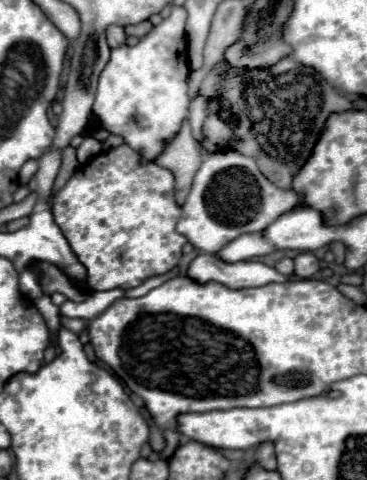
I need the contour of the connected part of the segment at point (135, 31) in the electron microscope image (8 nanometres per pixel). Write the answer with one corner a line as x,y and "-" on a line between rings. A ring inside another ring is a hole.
145,20
145,22
139,22
139,24
133,24
133,26
125,26
125,32
129,34
129,36
137,36
137,38
141,38
141,36
145,36
149,30
151,30
151,22
149,20

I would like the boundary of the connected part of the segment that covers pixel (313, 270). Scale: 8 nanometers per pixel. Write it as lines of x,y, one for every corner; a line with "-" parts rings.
303,252
295,256
295,274
299,278
311,278
319,272
319,260
311,252

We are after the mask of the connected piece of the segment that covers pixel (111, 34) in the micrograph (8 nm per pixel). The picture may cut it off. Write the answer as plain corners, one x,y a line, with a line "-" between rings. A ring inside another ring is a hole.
115,24
105,30
105,36
107,36
107,42
109,42
111,48
121,46
121,44
125,42
125,32
123,32
123,28
121,28
121,26
115,26

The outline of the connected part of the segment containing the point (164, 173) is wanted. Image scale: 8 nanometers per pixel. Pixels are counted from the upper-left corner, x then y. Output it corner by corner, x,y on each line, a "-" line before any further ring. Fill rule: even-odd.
127,144
105,150
97,154
93,162
79,168
53,198
53,216
57,226
61,226
61,232
65,234
73,254
77,254
85,270
89,270
89,282
85,282
85,286
81,286
81,282
73,282
85,292
103,292
115,288
129,290
153,276
163,276
179,264
181,248
187,242
187,238
175,230
181,208
175,204
173,174
155,162
141,164
139,154

